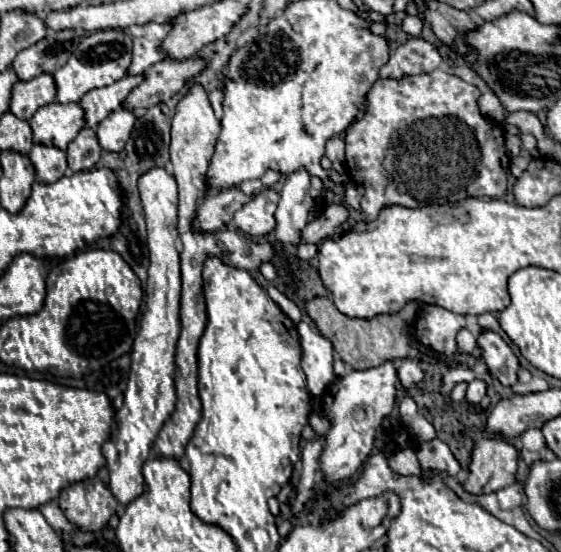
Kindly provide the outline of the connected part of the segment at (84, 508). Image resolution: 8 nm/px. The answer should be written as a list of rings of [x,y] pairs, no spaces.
[[[101,468],[93,480],[95,496],[87,496],[83,482],[75,482],[59,496],[59,508],[81,530],[101,530],[117,508],[117,500],[105,480],[107,468]]]

